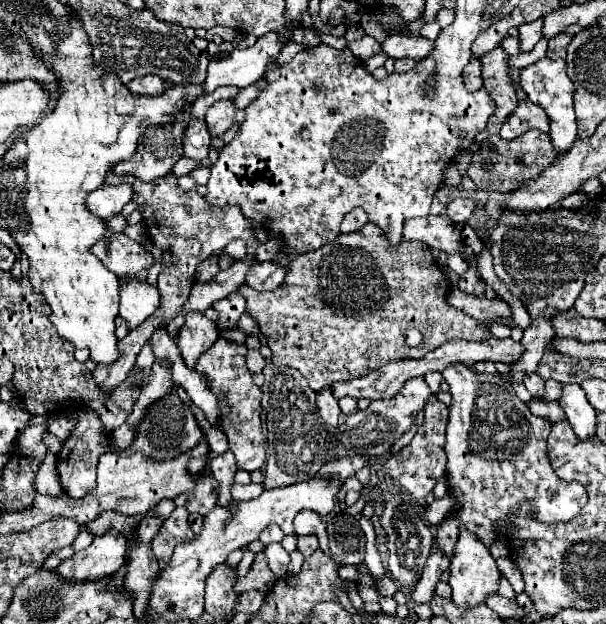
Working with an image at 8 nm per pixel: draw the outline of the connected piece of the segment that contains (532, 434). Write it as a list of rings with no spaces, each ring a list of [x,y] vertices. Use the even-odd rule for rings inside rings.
[[[465,364],[445,368],[441,374],[453,394],[445,442],[447,496],[461,508],[449,512],[437,526],[437,550],[453,558],[461,526],[477,534],[477,538],[491,548],[499,528],[509,524],[509,514],[519,510],[523,502],[533,506],[537,522],[553,524],[573,520],[587,504],[587,492],[579,482],[561,482],[549,466],[547,438],[553,424],[533,416],[527,404],[517,398],[513,386],[507,386],[501,376],[475,374]]]

